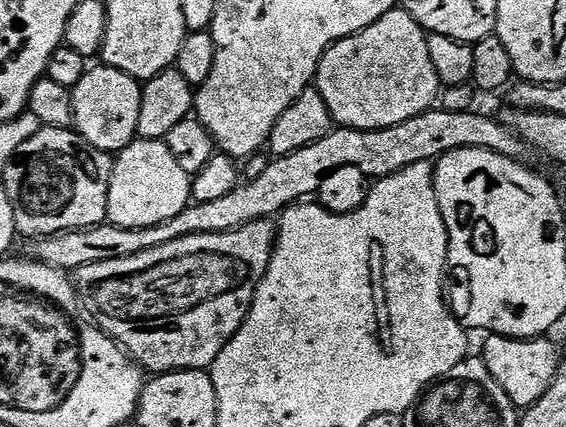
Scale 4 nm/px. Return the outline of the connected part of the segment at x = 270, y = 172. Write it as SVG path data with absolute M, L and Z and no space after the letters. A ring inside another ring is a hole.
M430 108L419 116L411 116L411 120L403 120L403 124L395 124L391 128L383 128L382 130L337 128L332 134L323 136L323 140L319 140L307 148L299 148L299 152L291 152L282 158L274 157L270 161L269 167L258 179L239 184L231 192L227 192L227 196L222 196L219 200L193 202L186 206L183 212L179 212L179 216L171 216L171 220L163 220L163 224L155 224L151 228L123 228L112 224L102 224L86 230L68 230L65 234L54 234L51 238L36 239L32 243L32 257L56 270L75 272L87 264L99 264L103 260L119 260L123 256L135 256L138 252L147 252L147 248L159 248L163 244L171 244L171 240L179 240L183 236L218 234L228 230L237 230L251 222L269 220L280 215L288 207L304 203L306 199L316 200L333 214L358 210L364 204L365 198L369 194L369 187L374 180L391 176L411 164L433 162L442 158L447 152L455 152L463 148L483 148L508 158L524 159L527 147L520 136L514 134L496 117L493 117L494 119L488 118L485 114L477 113L473 110L447 112L440 108Z

